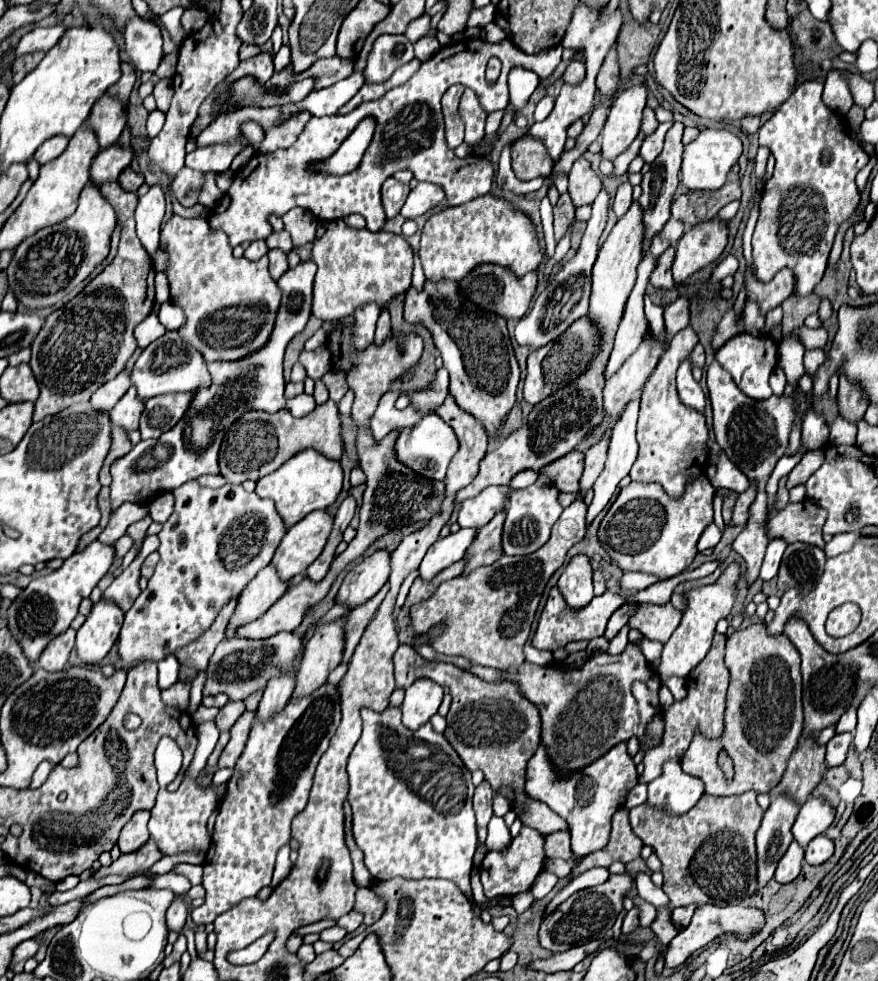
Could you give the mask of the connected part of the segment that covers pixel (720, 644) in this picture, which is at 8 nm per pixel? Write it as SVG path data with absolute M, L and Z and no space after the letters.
M714 634L712 648L704 656L704 660L688 674L686 678L686 698L674 702L666 710L666 732L658 746L650 748L644 756L644 774L640 776L640 782L650 782L656 778L668 760L680 760L684 752L688 750L688 744L692 742L694 734L702 734L706 738L720 738L724 732L724 708L726 708L726 692L728 692L728 680L730 672L724 664L724 648L726 648L726 634Z

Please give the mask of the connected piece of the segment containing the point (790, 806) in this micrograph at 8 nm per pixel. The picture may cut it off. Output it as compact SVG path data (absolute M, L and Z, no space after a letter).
M778 796L770 802L768 810L764 812L762 824L756 832L756 850L758 850L758 888L768 884L774 878L774 870L778 860L788 850L792 838L792 824L798 814L798 804L788 796Z

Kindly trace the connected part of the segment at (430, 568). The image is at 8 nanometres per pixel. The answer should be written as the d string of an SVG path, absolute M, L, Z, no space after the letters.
M460 528L456 534L450 534L446 538L438 538L426 552L424 560L420 562L418 574L422 580L432 580L432 576L440 574L440 570L448 568L452 562L462 560L466 548L474 540L476 530L474 528Z

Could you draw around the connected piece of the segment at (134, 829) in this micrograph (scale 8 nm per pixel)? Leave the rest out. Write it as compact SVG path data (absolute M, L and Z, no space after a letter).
M148 810L134 812L132 820L122 828L120 838L118 838L118 846L120 846L122 852L134 852L148 842L148 838L150 838L148 828L146 828L148 818L150 818Z

